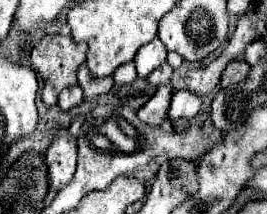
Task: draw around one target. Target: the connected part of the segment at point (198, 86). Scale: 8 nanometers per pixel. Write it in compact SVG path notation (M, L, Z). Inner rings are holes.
M224 51L214 63L210 63L206 69L196 69L196 71L190 71L186 75L186 85L190 91L194 91L196 95L200 97L208 97L214 87L220 83L220 73L224 71L224 67L228 65L228 61L232 59L234 55L230 51Z

